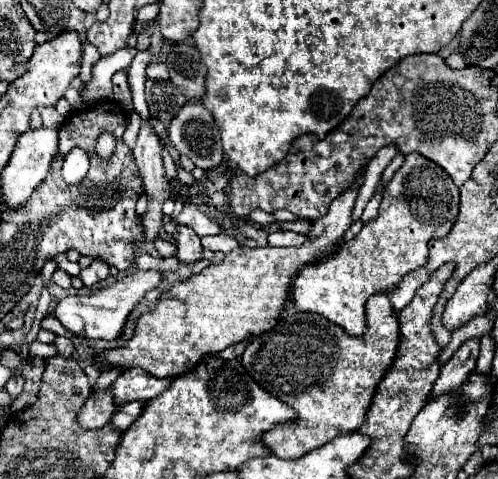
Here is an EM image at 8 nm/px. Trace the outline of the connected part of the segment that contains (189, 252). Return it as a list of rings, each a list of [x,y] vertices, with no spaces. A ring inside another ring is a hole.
[[[182,226],[180,228],[180,234],[178,234],[178,254],[176,258],[182,262],[182,264],[194,264],[194,262],[200,262],[204,256],[202,256],[202,244],[200,244],[200,238],[196,236],[194,230]]]

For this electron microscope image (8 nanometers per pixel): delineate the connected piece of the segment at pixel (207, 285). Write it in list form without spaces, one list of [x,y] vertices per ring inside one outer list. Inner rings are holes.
[[[364,176],[356,180],[352,190],[346,190],[324,218],[312,222],[308,232],[308,244],[300,248],[246,248],[238,246],[224,256],[222,262],[204,268],[200,274],[190,276],[186,282],[176,282],[156,304],[154,312],[140,316],[136,334],[126,346],[106,350],[98,356],[98,362],[106,366],[134,368],[140,366],[156,378],[176,378],[190,372],[200,358],[212,352],[226,350],[238,342],[250,342],[262,332],[276,326],[286,304],[290,302],[292,280],[300,268],[320,262],[338,250],[344,232],[350,228],[350,212],[362,186]]]

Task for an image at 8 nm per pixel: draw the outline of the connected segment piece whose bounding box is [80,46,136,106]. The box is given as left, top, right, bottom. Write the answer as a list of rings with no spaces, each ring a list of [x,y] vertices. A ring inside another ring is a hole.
[[[126,46],[126,48],[118,50],[118,52],[102,56],[92,68],[90,82],[86,82],[84,88],[80,90],[82,104],[90,106],[90,100],[92,100],[92,104],[98,104],[98,102],[104,102],[104,100],[112,100],[112,76],[118,70],[128,68],[128,64],[132,62],[134,54],[136,54],[136,50]]]

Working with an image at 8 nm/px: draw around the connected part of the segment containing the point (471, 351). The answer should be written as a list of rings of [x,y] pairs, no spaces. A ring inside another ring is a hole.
[[[470,338],[466,340],[456,354],[442,366],[442,372],[430,392],[430,398],[436,398],[444,392],[454,392],[458,386],[464,384],[464,378],[476,368],[476,360],[480,354],[480,338]]]

